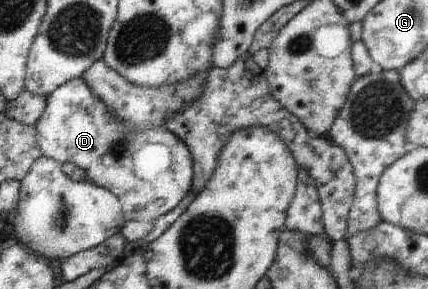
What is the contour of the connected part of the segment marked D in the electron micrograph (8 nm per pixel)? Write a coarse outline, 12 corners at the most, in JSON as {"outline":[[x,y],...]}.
{"outline":[[82,78],[45,96],[41,155],[76,164],[126,220],[191,191],[188,146],[130,130]]}

